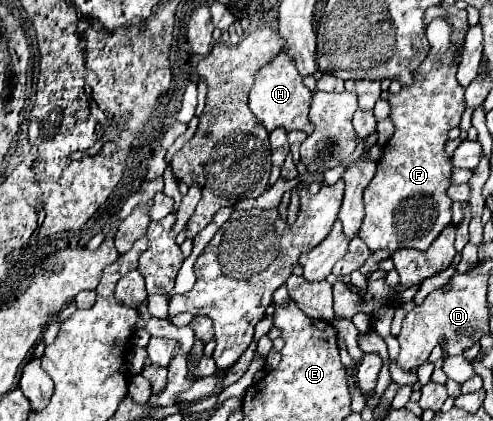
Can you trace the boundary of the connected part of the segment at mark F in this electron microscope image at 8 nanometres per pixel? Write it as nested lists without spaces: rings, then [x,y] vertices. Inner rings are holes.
[[[435,18],[427,28],[431,50],[415,70],[413,84],[389,96],[395,134],[383,148],[375,178],[363,192],[365,220],[359,236],[371,250],[371,256],[359,268],[363,278],[379,270],[379,262],[391,258],[399,248],[427,250],[441,230],[451,224],[453,200],[447,196],[447,188],[451,186],[453,162],[445,152],[445,142],[449,130],[459,126],[465,110],[465,90],[455,78],[459,46],[451,40],[451,34],[453,30],[446,27],[445,20]]]

